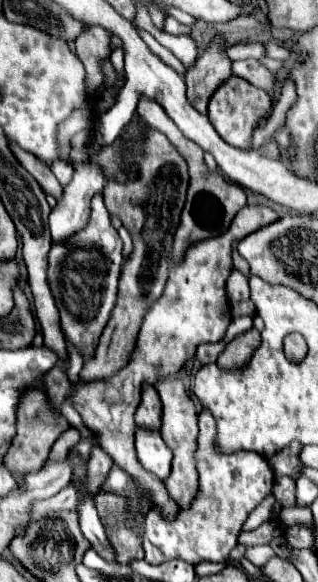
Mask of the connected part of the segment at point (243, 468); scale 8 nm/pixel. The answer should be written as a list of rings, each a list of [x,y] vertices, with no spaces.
[[[208,409],[200,413],[200,435],[198,435],[198,473],[200,491],[192,501],[190,509],[180,509],[176,521],[164,521],[158,509],[152,509],[144,521],[144,551],[146,563],[160,565],[170,559],[182,559],[190,565],[202,561],[220,563],[236,547],[236,537],[242,531],[244,517],[248,517],[260,501],[272,493],[274,473],[268,461],[254,451],[218,453],[214,443],[206,436],[216,436],[216,421]]]

